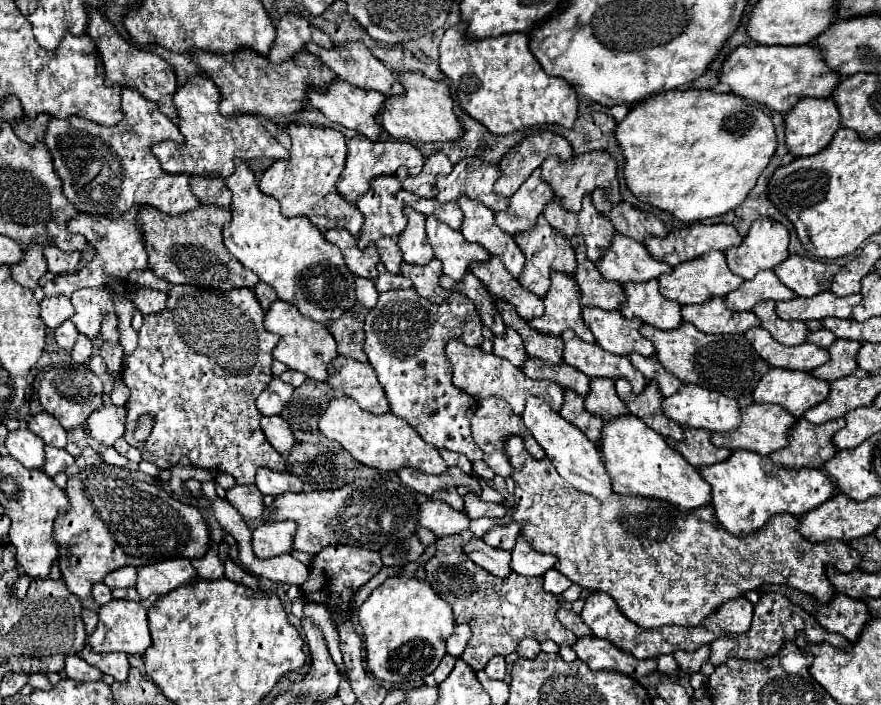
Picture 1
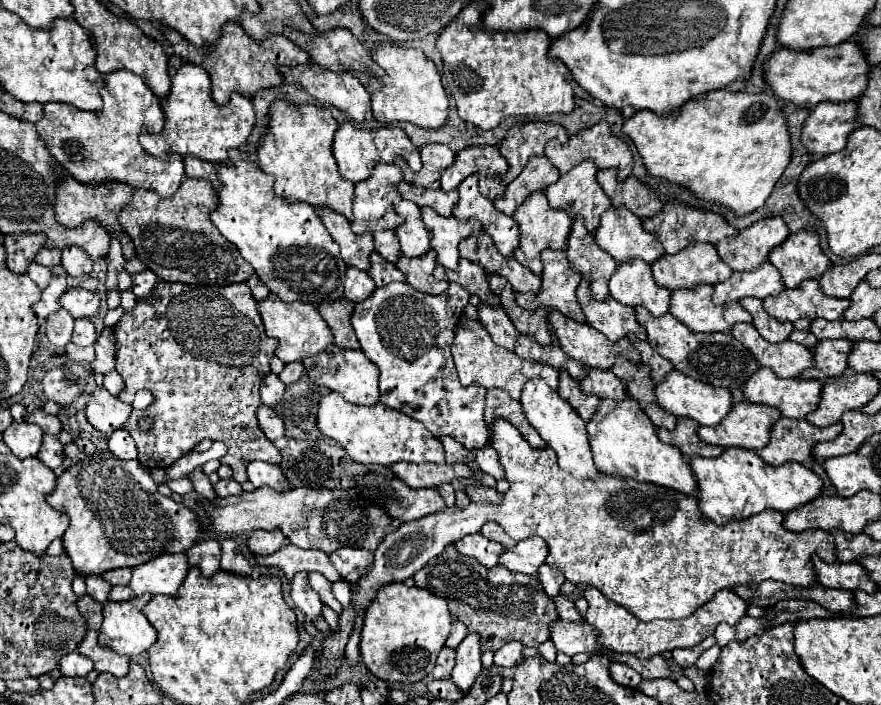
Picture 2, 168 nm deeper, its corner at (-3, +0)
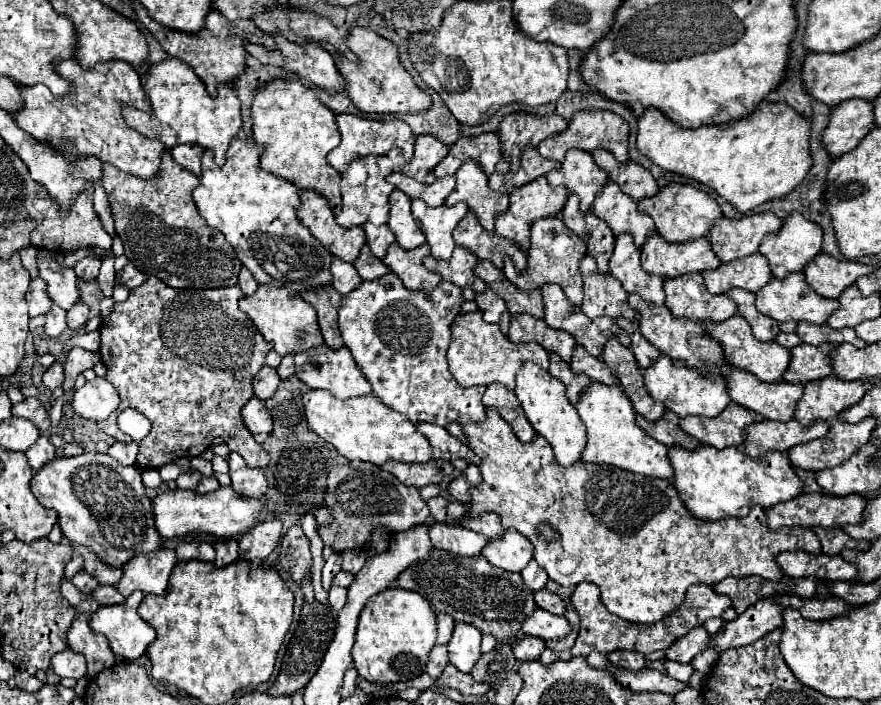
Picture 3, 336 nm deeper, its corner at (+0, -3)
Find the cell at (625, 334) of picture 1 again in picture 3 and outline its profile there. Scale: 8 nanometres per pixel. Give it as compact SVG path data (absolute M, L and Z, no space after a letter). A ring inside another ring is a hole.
M585 255L581 259L581 277L583 277L583 313L591 319L595 317L625 317L633 323L639 321L639 315L633 307L627 303L627 291L613 279L609 273L601 275L597 271L595 259Z

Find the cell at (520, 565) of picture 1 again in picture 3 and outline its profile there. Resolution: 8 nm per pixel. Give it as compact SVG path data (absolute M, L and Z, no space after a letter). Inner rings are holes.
M505 529L501 539L489 539L481 555L495 567L505 571L523 571L533 559L533 545L519 531Z

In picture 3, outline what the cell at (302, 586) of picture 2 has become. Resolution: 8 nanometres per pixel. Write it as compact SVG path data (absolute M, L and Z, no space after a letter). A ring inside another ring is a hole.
M293 525L287 529L279 543L281 553L281 567L293 575L295 583L301 583L307 569L311 567L311 551L309 551L309 539L305 537L301 525Z

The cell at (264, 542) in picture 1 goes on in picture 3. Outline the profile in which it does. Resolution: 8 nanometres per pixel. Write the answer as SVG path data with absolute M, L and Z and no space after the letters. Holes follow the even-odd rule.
M279 519L261 521L253 525L251 531L241 535L239 557L247 561L265 559L269 553L273 553L279 539L281 539L281 521Z

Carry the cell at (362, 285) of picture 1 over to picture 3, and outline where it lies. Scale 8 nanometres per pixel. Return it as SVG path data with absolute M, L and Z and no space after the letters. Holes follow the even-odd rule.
M333 257L331 271L333 271L333 283L331 283L331 285L333 285L341 295L347 295L349 291L357 289L359 283L361 283L361 277L357 275L353 263L345 263L345 261Z

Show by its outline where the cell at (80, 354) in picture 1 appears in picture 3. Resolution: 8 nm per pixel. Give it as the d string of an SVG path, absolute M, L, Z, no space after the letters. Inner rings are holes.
M83 301L77 303L77 307L71 307L71 309L67 311L67 325L69 325L69 329L73 329L73 331L83 329L83 325L87 323L87 319L89 319L89 309L87 309L87 305L85 305Z

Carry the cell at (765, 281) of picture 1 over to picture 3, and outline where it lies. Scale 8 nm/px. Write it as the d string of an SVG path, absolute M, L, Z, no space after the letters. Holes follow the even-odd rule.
M761 253L749 255L745 259L735 259L733 263L721 263L713 271L703 273L703 283L709 293L719 295L727 289L741 287L751 293L759 291L771 279L767 259Z

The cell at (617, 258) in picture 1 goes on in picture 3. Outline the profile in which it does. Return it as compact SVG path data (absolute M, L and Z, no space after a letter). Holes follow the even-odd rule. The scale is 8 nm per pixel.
M607 181L593 203L593 213L603 219L615 235L631 233L635 245L641 247L653 231L653 219L637 209L635 199L629 199L613 181Z

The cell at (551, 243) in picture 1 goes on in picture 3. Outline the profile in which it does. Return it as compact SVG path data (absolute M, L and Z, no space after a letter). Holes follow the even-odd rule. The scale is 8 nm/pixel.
M545 177L535 179L533 183L527 183L525 187L517 187L517 189L511 191L509 211L505 211L505 215L497 215L495 231L499 235L507 237L509 241L513 241L517 247L521 247L527 253L529 251L529 229L531 229L531 223L537 221L537 219L543 219L543 217L557 215L563 209L565 201L567 201L565 187L551 187Z

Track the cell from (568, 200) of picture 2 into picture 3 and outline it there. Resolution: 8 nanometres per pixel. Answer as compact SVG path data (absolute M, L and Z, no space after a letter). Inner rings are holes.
M573 149L567 151L565 161L557 171L549 171L547 181L553 187L563 185L567 187L567 191L577 193L581 199L581 211L589 211L595 195L603 189L607 175L605 171L601 171L601 167L597 167L591 153Z

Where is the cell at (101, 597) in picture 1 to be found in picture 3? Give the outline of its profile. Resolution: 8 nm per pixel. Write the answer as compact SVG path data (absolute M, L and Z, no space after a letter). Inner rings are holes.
M81 569L81 571L79 571L71 581L73 581L73 585L79 587L83 593L91 593L91 591L99 585L99 583L97 583L89 573L85 573L83 569Z

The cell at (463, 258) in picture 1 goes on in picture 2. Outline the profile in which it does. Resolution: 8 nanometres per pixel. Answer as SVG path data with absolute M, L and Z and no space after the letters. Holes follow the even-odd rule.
M422 208L422 220L430 232L432 248L438 254L438 264L442 264L448 270L454 270L458 266L460 254L458 244L468 236L478 236L482 232L480 224L476 220L460 222L454 216L444 218L432 208Z

